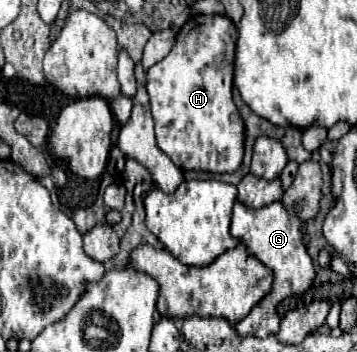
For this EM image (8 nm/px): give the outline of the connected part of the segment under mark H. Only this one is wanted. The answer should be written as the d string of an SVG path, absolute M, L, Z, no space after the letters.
M192 16L170 54L146 72L160 150L180 170L232 174L242 164L244 122L232 102L236 26L226 16Z

